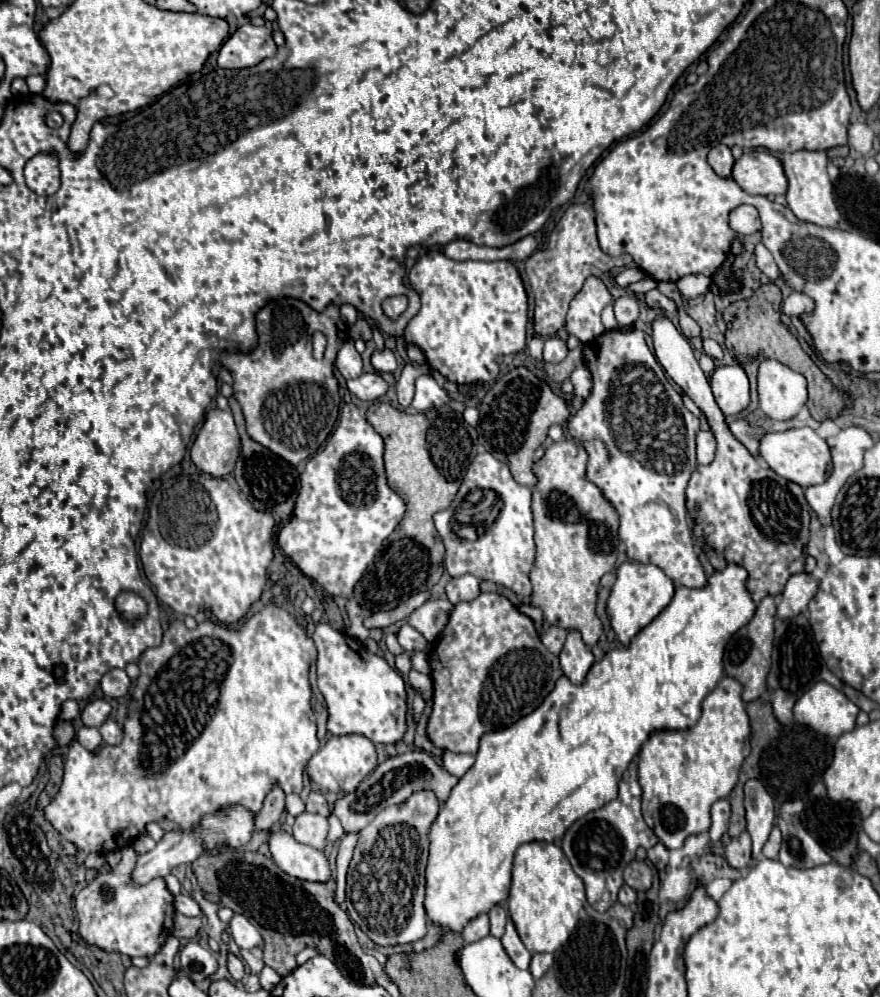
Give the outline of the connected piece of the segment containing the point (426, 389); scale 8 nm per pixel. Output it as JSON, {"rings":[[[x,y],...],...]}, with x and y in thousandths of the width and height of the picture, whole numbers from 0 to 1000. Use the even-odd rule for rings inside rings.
{"rings":[[[478,376],[472,382],[472,398],[469,398],[469,410],[474,412],[485,412],[492,408],[503,408],[506,404],[510,404],[513,398],[508,396],[508,392],[503,388],[499,388],[499,384],[488,378],[488,376]]]}

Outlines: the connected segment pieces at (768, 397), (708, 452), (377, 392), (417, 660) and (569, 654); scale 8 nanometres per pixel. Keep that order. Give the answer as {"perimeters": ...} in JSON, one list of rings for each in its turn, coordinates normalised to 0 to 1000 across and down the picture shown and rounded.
{"perimeters":[[[[881,360],[865,362],[860,372],[860,394],[865,412],[883,422],[903,418],[917,404],[915,378]]],[[[794,432],[792,434],[792,464],[806,466],[813,460],[813,450],[815,450],[813,436],[808,432]]],[[[413,374],[406,380],[397,380],[394,388],[410,402],[426,402],[440,394],[440,384],[431,374]]],[[[478,653],[469,655],[469,657],[467,657],[467,667],[469,667],[472,673],[488,677],[488,665],[485,665],[485,657],[483,657],[483,655],[478,655]]],[[[658,633],[644,635],[644,643],[635,661],[640,675],[644,681],[649,681],[649,685],[665,685],[665,677],[669,669],[676,665],[676,659],[669,653],[669,649],[663,645]]]]}

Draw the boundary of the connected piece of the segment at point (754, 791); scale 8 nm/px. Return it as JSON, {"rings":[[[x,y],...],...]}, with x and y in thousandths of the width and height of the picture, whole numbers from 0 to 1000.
{"rings":[[[853,781],[847,787],[847,811],[849,811],[849,834],[856,844],[856,862],[860,862],[881,823],[878,801],[863,781]]]}

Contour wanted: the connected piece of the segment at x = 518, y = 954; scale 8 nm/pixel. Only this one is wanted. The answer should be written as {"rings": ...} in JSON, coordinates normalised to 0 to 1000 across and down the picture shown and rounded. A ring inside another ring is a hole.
{"rings":[[[578,922],[576,924],[576,930],[574,930],[574,938],[569,940],[569,946],[576,954],[576,958],[581,960],[581,964],[590,970],[590,972],[601,972],[601,966],[603,966],[603,956],[599,954],[599,950],[592,946],[588,934],[585,934],[585,928],[583,924]]]}

